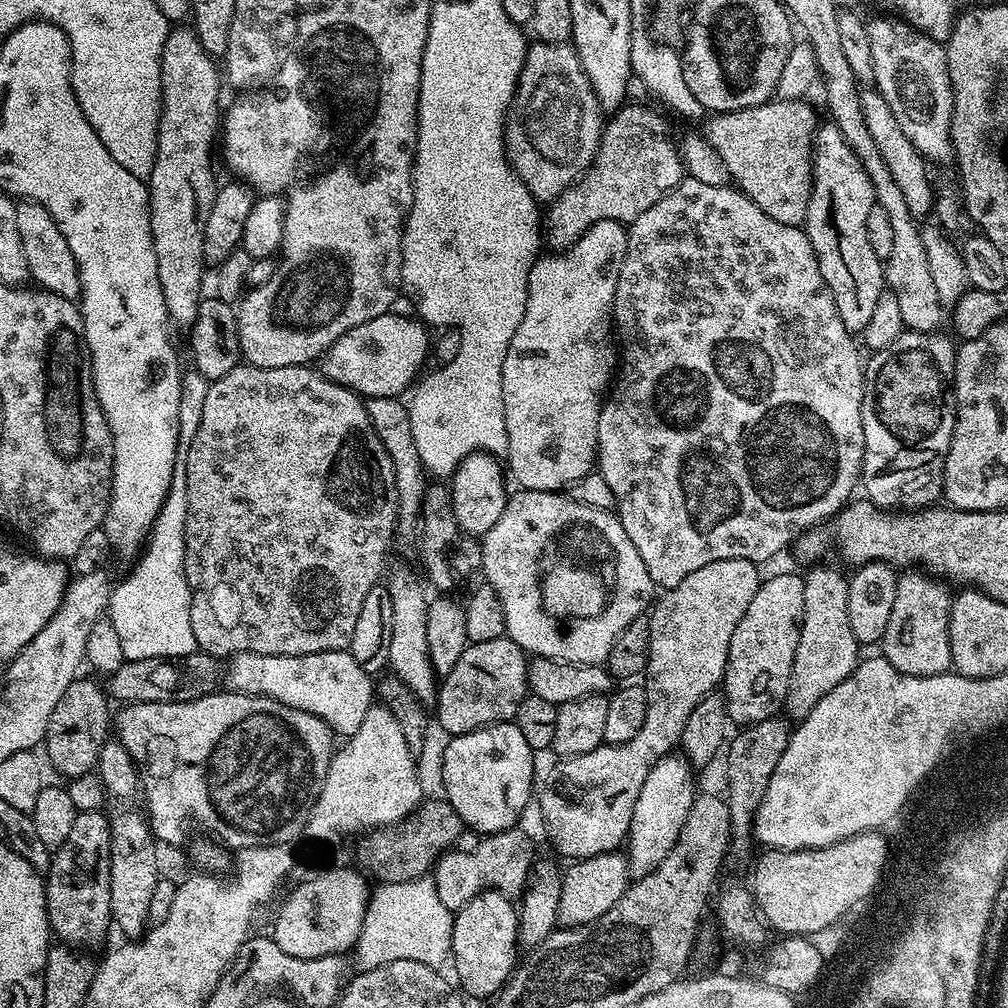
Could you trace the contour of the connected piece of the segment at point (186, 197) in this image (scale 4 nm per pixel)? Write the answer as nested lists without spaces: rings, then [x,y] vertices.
[[[176,26],[169,31],[166,38],[166,46],[160,55],[160,77],[162,78],[162,86],[160,87],[160,125],[158,126],[158,138],[156,139],[156,157],[154,158],[152,172],[146,181],[148,186],[148,209],[150,210],[150,230],[152,231],[152,241],[154,242],[154,254],[158,258],[158,278],[162,286],[162,298],[166,298],[166,310],[168,311],[169,321],[175,327],[177,324],[178,327],[188,330],[191,329],[193,322],[196,321],[198,306],[202,299],[200,287],[204,284],[204,271],[206,271],[204,235],[206,234],[206,226],[212,219],[212,207],[216,201],[216,193],[218,191],[218,179],[216,180],[216,172],[212,169],[212,147],[215,144],[217,147],[218,133],[222,128],[222,104],[220,108],[220,80],[222,84],[222,72],[218,67],[217,61],[202,50],[202,42],[198,42],[195,31],[188,26]]]

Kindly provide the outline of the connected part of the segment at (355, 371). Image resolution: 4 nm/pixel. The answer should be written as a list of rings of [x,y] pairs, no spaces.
[[[390,310],[378,318],[370,318],[370,322],[362,322],[362,326],[354,326],[354,330],[346,330],[323,357],[324,375],[364,398],[403,397],[417,383],[420,367],[428,356],[429,329],[409,316],[395,316],[395,311]]]

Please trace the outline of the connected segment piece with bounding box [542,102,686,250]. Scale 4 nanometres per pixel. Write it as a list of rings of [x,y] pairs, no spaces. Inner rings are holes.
[[[625,103],[607,117],[604,132],[600,135],[600,148],[592,165],[557,200],[547,205],[542,224],[546,229],[547,247],[548,244],[552,247],[549,249],[563,250],[574,246],[574,242],[578,242],[583,232],[603,220],[617,220],[625,226],[631,224],[638,218],[638,214],[650,210],[654,202],[658,202],[671,188],[677,188],[680,181],[685,179],[684,162],[680,158],[677,141],[668,137],[667,122],[654,109],[632,103]]]

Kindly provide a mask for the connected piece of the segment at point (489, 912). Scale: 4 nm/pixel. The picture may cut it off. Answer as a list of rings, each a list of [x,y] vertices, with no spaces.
[[[489,890],[479,892],[473,900],[463,904],[459,912],[455,913],[452,922],[452,955],[450,957],[450,964],[456,967],[457,977],[455,976],[455,979],[458,981],[459,987],[469,997],[471,997],[470,995],[495,997],[500,989],[507,984],[517,967],[516,948],[518,949],[519,939],[520,918],[518,908],[509,897],[503,896],[501,892]]]

